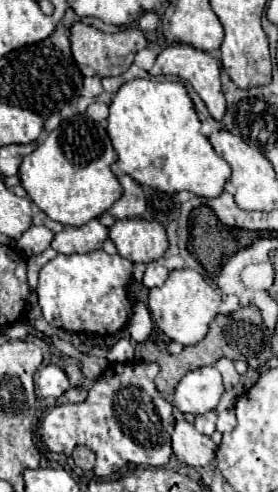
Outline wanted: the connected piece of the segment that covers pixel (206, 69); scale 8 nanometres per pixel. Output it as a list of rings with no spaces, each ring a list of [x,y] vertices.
[[[173,45],[173,47],[165,47],[159,55],[157,55],[157,61],[153,65],[153,69],[149,69],[149,75],[157,77],[157,75],[177,75],[185,81],[189,81],[193,85],[193,89],[199,93],[199,97],[203,99],[207,111],[211,113],[211,117],[215,121],[221,121],[223,115],[225,115],[225,97],[223,97],[223,91],[221,91],[221,69],[219,69],[219,61],[207,53],[207,51],[199,51],[191,45]]]

